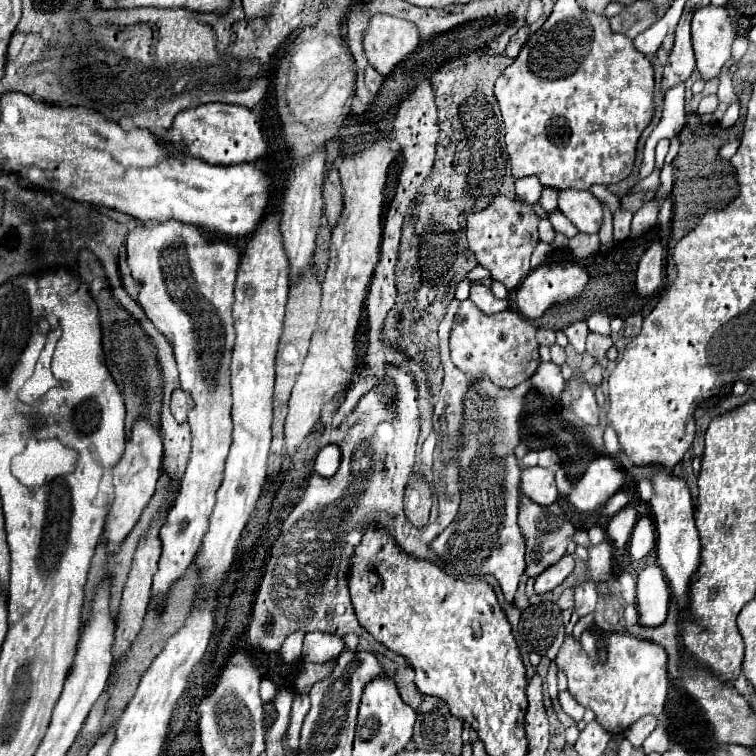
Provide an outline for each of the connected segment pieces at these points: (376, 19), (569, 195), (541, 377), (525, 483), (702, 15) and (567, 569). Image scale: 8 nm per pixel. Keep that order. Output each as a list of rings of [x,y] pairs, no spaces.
[[[374,15],[364,33],[364,51],[370,65],[390,75],[420,45],[420,33],[414,23],[390,15]]]
[[[558,191],[558,209],[582,233],[596,233],[602,225],[600,201],[590,191]]]
[[[552,361],[550,363],[540,363],[536,373],[530,377],[530,381],[544,397],[550,397],[550,399],[556,399],[560,395],[562,387],[564,387],[560,367],[554,365]]]
[[[544,467],[522,469],[520,489],[538,505],[552,505],[558,499],[558,489],[554,483],[554,473]]]
[[[706,5],[694,11],[692,15],[692,43],[694,43],[694,53],[696,53],[696,69],[700,75],[708,81],[720,75],[724,63],[730,59],[730,45],[736,39],[736,29],[728,17],[726,7],[716,7],[716,5]]]
[[[564,555],[556,565],[548,567],[534,583],[534,593],[550,593],[554,591],[574,569],[574,559],[570,555]]]

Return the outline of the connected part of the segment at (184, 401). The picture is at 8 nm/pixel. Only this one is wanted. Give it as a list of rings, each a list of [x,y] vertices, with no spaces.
[[[176,389],[172,393],[172,399],[170,399],[170,409],[172,409],[174,419],[178,423],[184,423],[188,417],[188,411],[190,411],[190,395],[182,389]]]

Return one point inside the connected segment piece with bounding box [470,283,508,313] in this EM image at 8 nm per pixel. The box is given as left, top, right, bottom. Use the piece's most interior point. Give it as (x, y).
(481, 296)

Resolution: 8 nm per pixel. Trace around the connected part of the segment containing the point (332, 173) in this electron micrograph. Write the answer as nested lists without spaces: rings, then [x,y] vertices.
[[[330,169],[326,179],[324,179],[324,191],[322,197],[326,199],[326,207],[324,207],[324,217],[328,219],[328,223],[334,227],[340,219],[340,211],[344,207],[344,197],[342,197],[342,185],[340,185],[340,177],[336,169]]]

